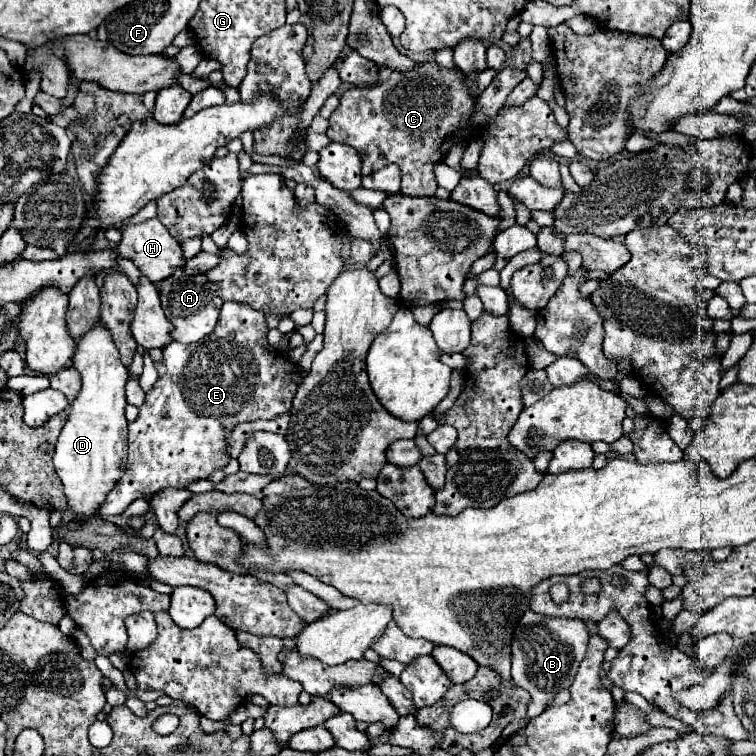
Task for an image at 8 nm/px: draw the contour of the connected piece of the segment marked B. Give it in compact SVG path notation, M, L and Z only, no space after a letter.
M533 610L525 612L513 634L511 678L519 688L527 690L533 696L533 702L529 704L529 712L527 712L529 720L539 716L547 708L547 702L553 700L557 692L573 684L577 668L585 656L587 642L589 642L587 624L579 618L573 620L553 618L553 616L537 614Z

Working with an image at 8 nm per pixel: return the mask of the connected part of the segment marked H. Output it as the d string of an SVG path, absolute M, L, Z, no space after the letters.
M147 220L143 224L135 224L135 226L121 226L121 234L123 240L119 242L117 250L121 252L123 258L129 258L141 274L147 276L147 280L151 280L153 284L159 284L161 280L169 278L173 274L175 268L183 268L185 266L185 258L183 258L183 250L177 244L177 240L173 240L173 236L169 234L169 230L157 220Z

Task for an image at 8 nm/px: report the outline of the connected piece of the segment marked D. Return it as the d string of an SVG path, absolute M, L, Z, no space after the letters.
M101 322L79 340L73 356L73 366L81 374L83 386L75 402L69 406L71 416L57 440L53 464L57 476L63 482L65 498L69 498L67 510L73 512L79 522L85 522L105 502L105 496L109 494L109 490L113 490L113 486L121 478L121 472L125 470L127 368L121 364L113 338Z

